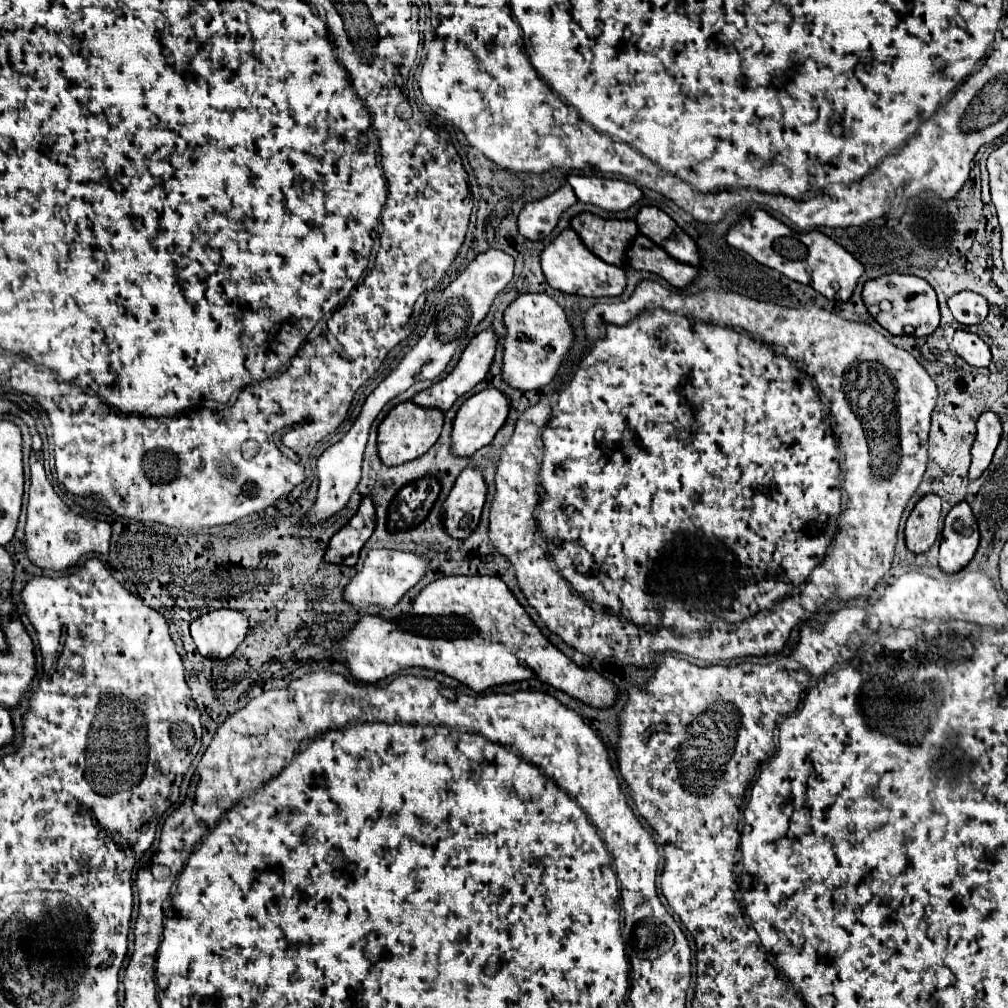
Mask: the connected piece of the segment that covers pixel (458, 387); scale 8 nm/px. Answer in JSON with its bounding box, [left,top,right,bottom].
[412,329,498,411]

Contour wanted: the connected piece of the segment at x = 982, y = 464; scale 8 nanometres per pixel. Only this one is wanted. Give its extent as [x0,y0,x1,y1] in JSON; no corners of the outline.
[970,411,1002,479]

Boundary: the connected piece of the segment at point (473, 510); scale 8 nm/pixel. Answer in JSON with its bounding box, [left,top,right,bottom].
[442,465,488,539]

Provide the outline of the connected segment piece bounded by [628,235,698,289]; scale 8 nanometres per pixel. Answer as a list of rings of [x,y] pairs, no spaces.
[[[638,235],[636,243],[632,243],[632,251],[628,251],[628,265],[632,269],[656,273],[678,289],[688,287],[698,275],[696,267],[672,259],[662,247],[658,247],[644,235]]]

